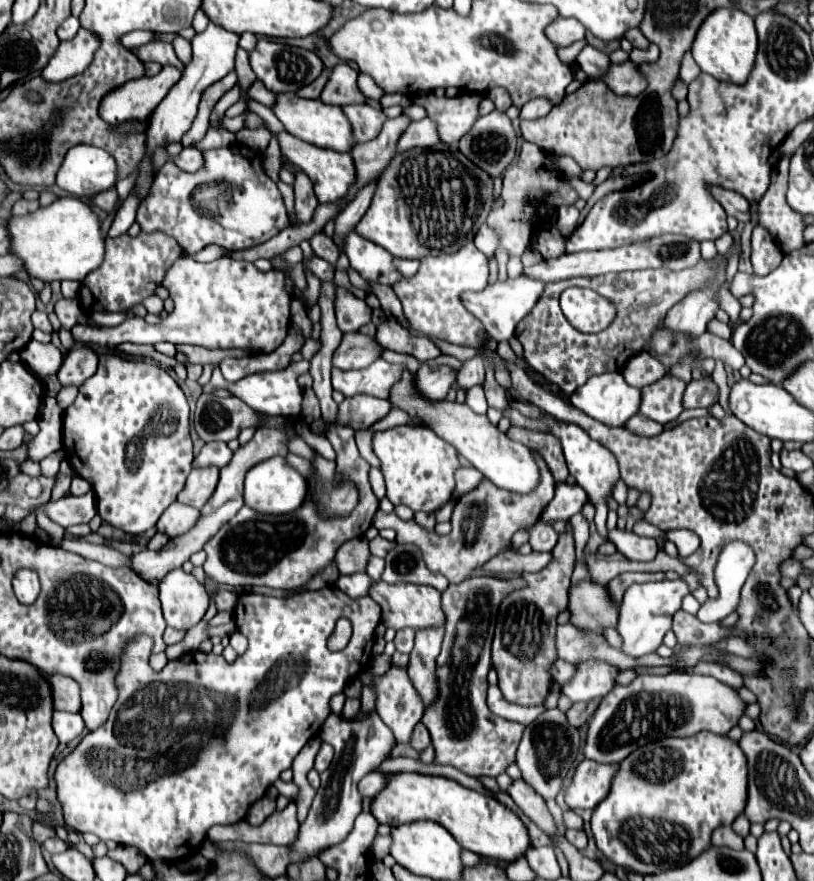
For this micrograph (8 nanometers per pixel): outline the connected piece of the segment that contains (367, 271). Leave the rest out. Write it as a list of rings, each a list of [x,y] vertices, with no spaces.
[[[349,231],[343,237],[343,251],[351,261],[351,267],[357,269],[367,281],[393,285],[401,279],[401,273],[393,267],[393,255],[389,255],[383,247],[363,239],[355,231]]]

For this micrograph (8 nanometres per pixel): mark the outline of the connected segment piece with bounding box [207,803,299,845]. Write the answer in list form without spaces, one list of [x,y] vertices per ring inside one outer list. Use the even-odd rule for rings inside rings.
[[[289,803],[281,813],[273,813],[265,819],[263,825],[251,827],[245,823],[211,827],[207,837],[213,841],[247,841],[247,843],[273,843],[273,845],[291,845],[297,841],[297,805]]]

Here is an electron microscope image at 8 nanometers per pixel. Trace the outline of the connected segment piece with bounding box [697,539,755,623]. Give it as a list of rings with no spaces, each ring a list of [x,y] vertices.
[[[737,539],[721,549],[715,565],[715,583],[719,585],[719,597],[707,599],[707,603],[699,609],[697,617],[703,623],[713,623],[733,613],[739,601],[739,591],[747,581],[753,565],[755,551],[749,543]]]

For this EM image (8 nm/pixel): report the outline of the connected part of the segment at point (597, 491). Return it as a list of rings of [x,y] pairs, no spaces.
[[[507,407],[507,409],[503,409],[503,417],[507,417],[511,421],[511,425],[515,425],[515,427],[523,427],[523,429],[529,429],[529,431],[541,431],[541,433],[551,433],[551,435],[555,435],[561,441],[569,473],[577,479],[577,485],[581,485],[585,489],[585,493],[589,497],[589,503],[593,503],[593,507],[595,507],[595,525],[597,525],[597,531],[603,537],[607,537],[607,527],[605,527],[605,521],[607,521],[607,499],[613,495],[613,487],[619,481],[619,463],[617,463],[617,457],[609,449],[605,449],[599,441],[591,439],[575,423],[559,421],[557,417],[551,417],[545,411],[541,411],[541,415],[537,419],[531,419],[531,417],[523,415],[521,411],[517,411],[515,407]]]

